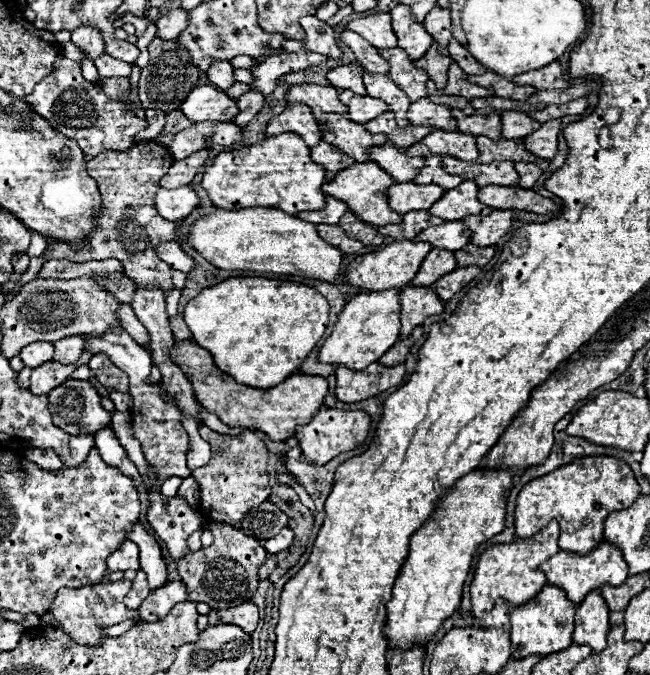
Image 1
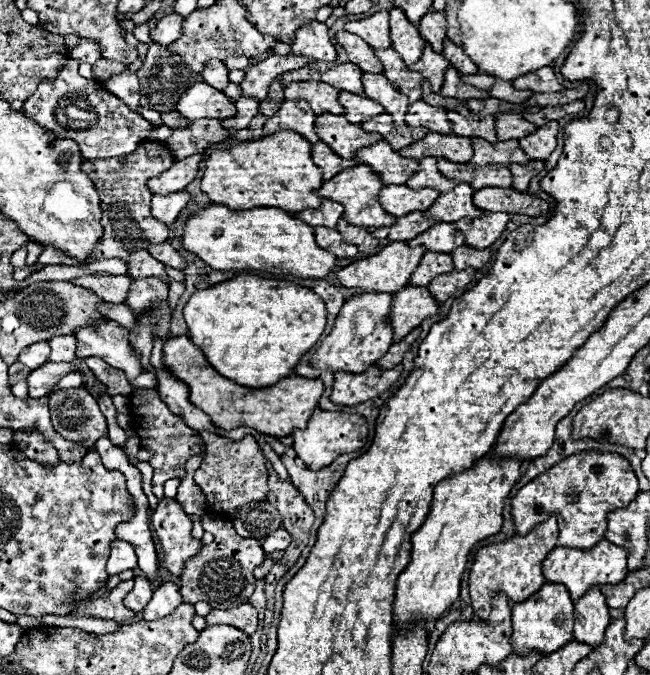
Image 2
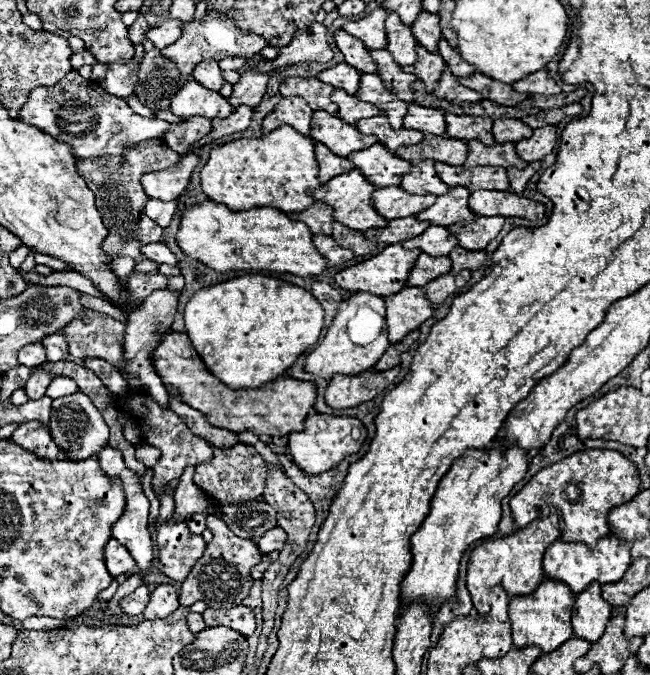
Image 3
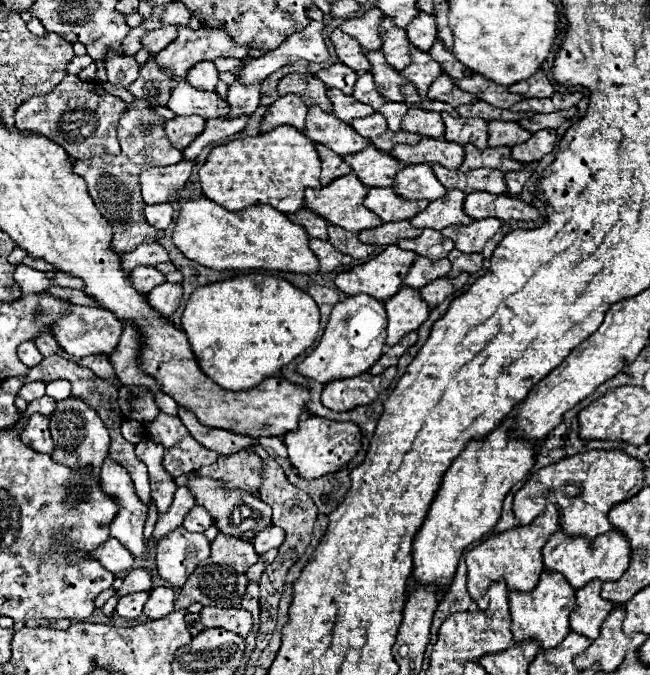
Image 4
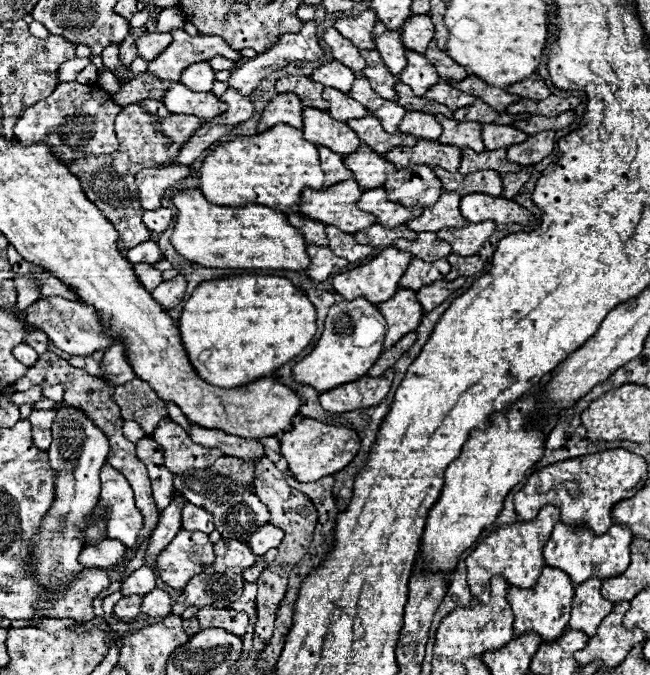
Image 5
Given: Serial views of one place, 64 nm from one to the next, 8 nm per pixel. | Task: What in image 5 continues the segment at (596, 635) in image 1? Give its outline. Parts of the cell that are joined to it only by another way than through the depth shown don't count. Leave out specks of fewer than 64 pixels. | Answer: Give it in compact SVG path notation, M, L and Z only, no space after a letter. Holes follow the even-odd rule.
M588 580L588 584L576 586L574 600L572 600L572 616L570 628L582 630L588 636L596 634L600 622L612 612L614 604L600 596L602 580Z

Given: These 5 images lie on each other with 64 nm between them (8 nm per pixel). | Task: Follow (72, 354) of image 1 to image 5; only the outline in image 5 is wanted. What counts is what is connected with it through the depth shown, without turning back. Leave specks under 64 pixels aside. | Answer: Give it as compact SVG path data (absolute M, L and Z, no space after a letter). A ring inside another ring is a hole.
M28 328L28 332L24 334L24 340L22 342L28 344L28 346L32 346L38 354L48 352L48 336L44 332L36 330L36 328Z

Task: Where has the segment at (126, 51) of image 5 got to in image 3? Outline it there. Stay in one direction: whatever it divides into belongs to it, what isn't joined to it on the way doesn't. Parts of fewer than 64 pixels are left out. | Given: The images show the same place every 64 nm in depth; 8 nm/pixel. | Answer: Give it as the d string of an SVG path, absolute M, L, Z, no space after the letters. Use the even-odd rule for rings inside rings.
M138 16L136 24L132 24L132 26L130 26L130 42L132 42L132 46L142 44L142 40L144 40L144 34L146 34L146 32L148 32L148 22L144 20L144 16Z

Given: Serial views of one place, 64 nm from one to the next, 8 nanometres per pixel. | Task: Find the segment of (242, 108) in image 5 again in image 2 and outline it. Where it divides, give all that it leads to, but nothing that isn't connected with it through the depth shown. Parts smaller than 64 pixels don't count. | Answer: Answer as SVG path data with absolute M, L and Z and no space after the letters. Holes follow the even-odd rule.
M270 56L266 60L258 62L256 66L252 66L246 72L244 80L238 84L240 90L242 90L242 96L262 102L268 94L270 82L276 76L280 76L284 72L290 72L290 70L296 70L296 68L302 68L308 62L312 62L312 60L300 58L300 56Z

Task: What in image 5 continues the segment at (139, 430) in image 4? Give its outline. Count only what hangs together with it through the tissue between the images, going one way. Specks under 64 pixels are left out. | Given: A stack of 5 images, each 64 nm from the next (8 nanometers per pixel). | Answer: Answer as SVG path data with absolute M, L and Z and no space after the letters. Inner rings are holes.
M124 422L124 436L136 444L136 442L142 440L146 434L142 432L142 428L140 428L136 422Z

